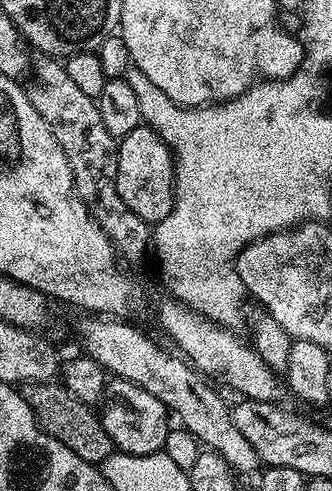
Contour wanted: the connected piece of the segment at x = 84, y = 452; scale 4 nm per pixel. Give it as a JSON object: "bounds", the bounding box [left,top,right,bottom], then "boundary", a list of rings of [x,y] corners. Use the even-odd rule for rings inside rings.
{"bounds":[20,382,114,465],"boundary":[[[60,382],[26,383],[20,392],[27,405],[31,405],[31,413],[35,413],[37,424],[48,435],[55,437],[55,441],[67,445],[75,457],[83,457],[83,461],[99,465],[114,454],[113,442],[111,437],[107,437],[107,429],[103,429],[100,414],[90,404],[79,401]]]}

